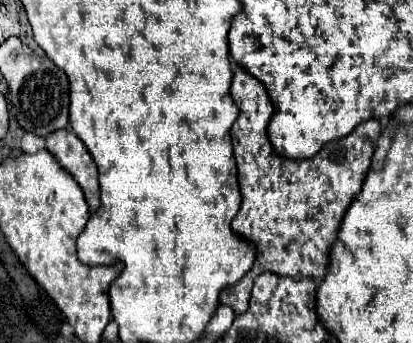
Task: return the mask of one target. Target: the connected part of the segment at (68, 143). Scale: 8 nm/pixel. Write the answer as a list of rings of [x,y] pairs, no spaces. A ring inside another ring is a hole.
[[[56,130],[46,136],[46,150],[80,184],[90,212],[98,208],[98,168],[84,142],[72,130]]]

